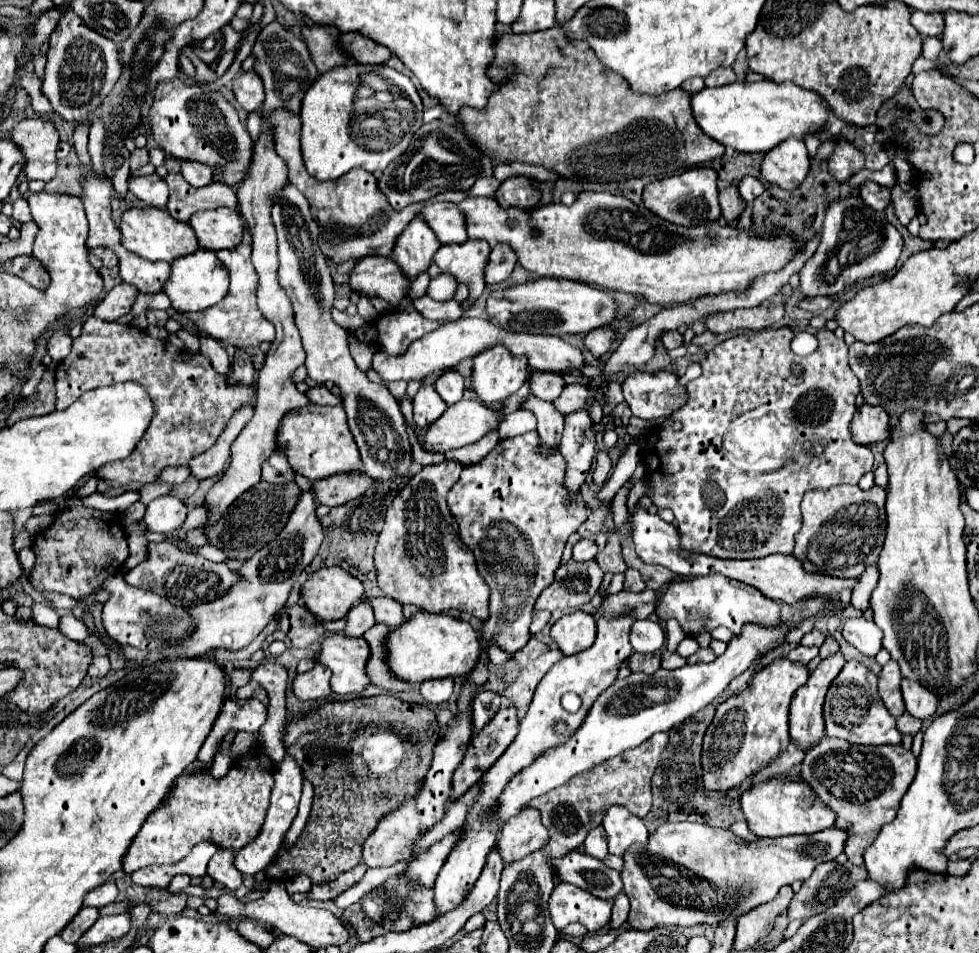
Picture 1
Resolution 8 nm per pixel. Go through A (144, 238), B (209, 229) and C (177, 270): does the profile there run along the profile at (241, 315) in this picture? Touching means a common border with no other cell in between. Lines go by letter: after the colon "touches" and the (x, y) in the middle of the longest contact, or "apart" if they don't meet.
A: apart
B: touches (237, 245)
C: touches (224, 294)

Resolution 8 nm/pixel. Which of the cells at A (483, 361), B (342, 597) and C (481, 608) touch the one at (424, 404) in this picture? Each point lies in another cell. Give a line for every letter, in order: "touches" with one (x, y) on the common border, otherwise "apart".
A: apart
B: apart
C: apart

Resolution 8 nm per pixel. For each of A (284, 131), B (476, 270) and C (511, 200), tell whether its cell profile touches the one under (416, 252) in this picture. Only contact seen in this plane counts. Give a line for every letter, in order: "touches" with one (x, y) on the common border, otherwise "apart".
A: touches (400, 234)
B: touches (435, 252)
C: apart

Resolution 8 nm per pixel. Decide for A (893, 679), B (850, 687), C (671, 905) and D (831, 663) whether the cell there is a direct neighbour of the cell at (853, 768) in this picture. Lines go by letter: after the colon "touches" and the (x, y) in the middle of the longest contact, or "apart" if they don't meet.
A: apart
B: touches (860, 744)
C: touches (846, 835)
D: touches (814, 744)

